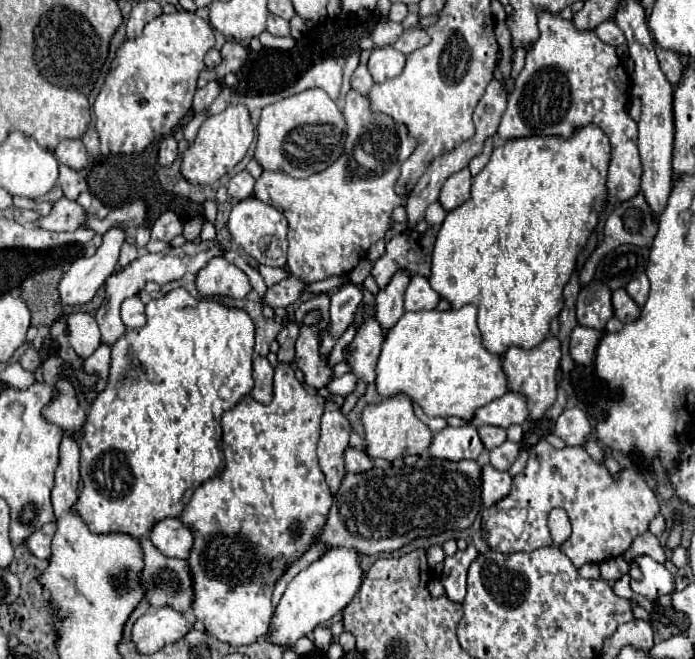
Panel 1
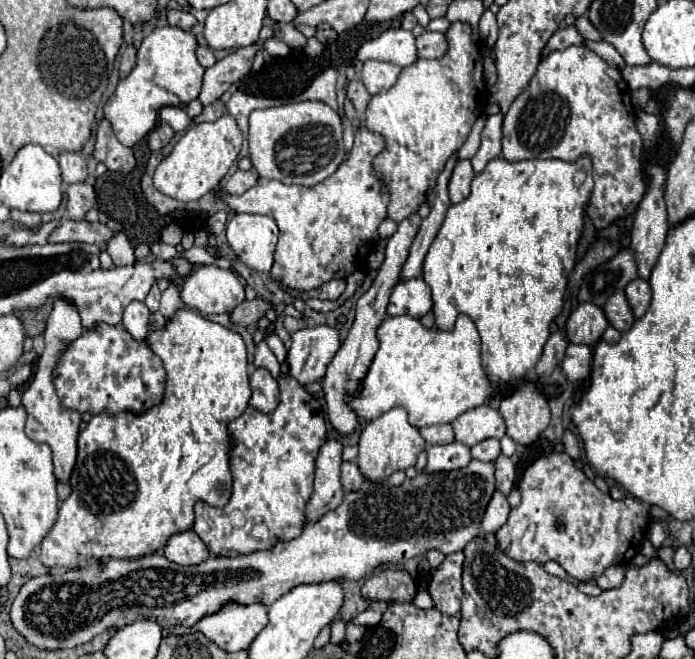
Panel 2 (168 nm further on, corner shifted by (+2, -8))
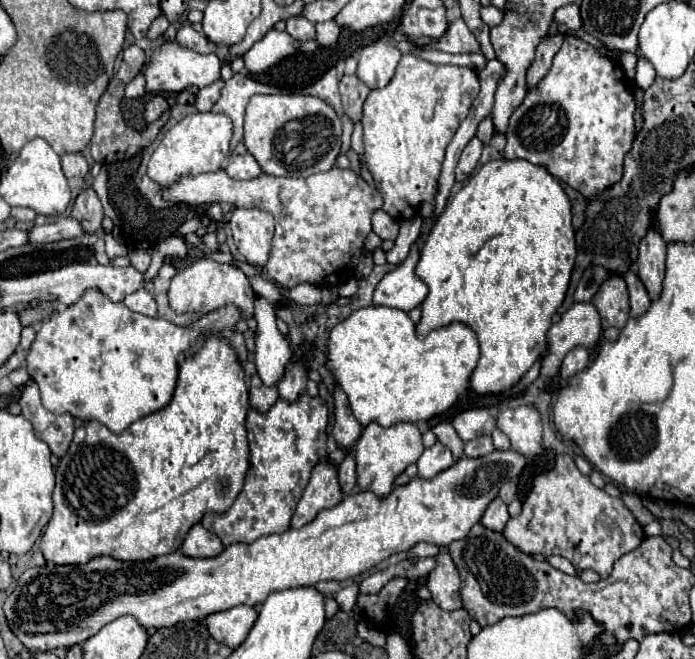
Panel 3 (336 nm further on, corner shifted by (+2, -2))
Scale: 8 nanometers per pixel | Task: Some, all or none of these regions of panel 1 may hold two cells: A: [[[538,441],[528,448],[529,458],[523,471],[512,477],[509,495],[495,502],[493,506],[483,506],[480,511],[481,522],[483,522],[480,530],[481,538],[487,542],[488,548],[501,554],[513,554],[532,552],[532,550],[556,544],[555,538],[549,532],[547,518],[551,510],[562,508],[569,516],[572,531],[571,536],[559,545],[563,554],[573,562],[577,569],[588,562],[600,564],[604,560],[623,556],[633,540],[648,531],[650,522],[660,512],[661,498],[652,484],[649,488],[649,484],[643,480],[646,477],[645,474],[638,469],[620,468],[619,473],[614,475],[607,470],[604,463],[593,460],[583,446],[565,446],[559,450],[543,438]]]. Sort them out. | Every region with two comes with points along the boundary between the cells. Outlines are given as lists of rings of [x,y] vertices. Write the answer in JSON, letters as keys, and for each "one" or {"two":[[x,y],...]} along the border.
{"A":"one"}

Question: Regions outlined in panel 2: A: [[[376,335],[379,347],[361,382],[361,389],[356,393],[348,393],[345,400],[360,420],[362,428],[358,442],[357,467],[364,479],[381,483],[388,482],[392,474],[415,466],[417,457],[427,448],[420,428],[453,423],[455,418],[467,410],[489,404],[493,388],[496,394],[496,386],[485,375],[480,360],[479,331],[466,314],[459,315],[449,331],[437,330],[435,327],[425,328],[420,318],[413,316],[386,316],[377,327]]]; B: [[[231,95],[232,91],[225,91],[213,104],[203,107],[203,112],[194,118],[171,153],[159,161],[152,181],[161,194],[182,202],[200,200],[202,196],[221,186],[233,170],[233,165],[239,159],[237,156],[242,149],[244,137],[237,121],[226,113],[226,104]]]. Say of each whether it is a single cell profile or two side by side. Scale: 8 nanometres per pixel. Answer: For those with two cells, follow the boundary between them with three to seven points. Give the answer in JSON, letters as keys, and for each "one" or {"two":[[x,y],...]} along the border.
{"A":{"two":[[361,424],[399,405],[406,412],[408,421],[419,428]]},"B":{"two":[[225,113],[213,121],[193,123]]}}

